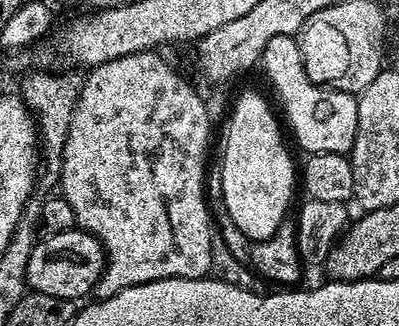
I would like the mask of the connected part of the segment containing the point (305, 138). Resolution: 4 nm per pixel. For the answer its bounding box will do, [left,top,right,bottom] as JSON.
[261,35,357,155]

